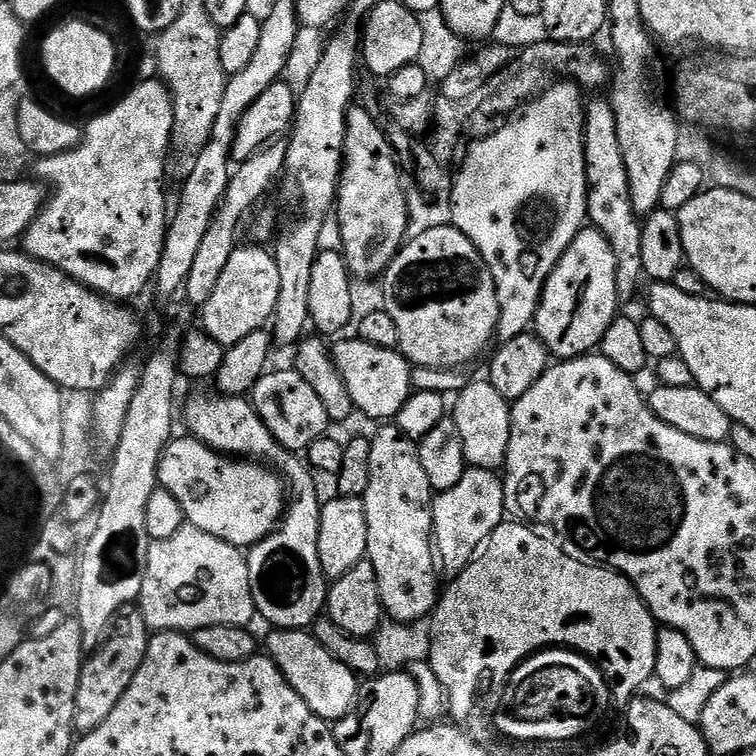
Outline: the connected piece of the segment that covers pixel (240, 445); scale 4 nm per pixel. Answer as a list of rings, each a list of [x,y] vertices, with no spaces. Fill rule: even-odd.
[[[221,395],[220,400],[207,400],[204,396],[196,396],[188,405],[184,408],[184,416],[182,412],[182,424],[184,424],[189,433],[195,439],[201,440],[206,446],[210,446],[215,452],[223,452],[233,458],[251,458],[256,462],[263,462],[265,465],[271,466],[279,475],[282,477],[286,485],[286,511],[283,520],[280,521],[276,531],[271,532],[266,539],[260,540],[258,543],[252,545],[251,548],[247,549],[246,555],[248,557],[248,569],[250,570],[250,590],[254,594],[254,602],[256,603],[256,610],[259,619],[262,621],[269,620],[272,623],[271,627],[276,630],[308,630],[315,625],[316,621],[321,619],[322,613],[325,611],[328,602],[328,589],[330,587],[330,581],[325,576],[322,570],[322,562],[318,562],[318,530],[320,529],[320,509],[322,507],[322,499],[316,493],[316,480],[317,477],[314,475],[313,469],[309,467],[307,463],[297,453],[287,452],[277,440],[272,437],[270,430],[266,430],[266,426],[262,422],[262,418],[258,418],[256,409],[252,407],[251,403],[244,396],[225,396]]]

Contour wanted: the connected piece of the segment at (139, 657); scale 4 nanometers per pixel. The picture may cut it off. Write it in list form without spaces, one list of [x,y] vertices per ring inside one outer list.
[[[139,607],[123,608],[114,621],[114,628],[117,628],[116,636],[109,635],[108,645],[98,649],[93,656],[91,653],[80,672],[78,698],[74,698],[74,729],[77,733],[98,730],[98,726],[110,718],[114,706],[118,706],[122,694],[126,694],[126,686],[134,682],[134,674],[138,674],[138,666],[142,666],[146,658],[150,629],[142,618]]]

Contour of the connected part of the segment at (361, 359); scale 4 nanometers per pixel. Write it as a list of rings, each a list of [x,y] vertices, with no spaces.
[[[359,338],[342,339],[337,339],[337,344],[331,345],[332,358],[336,362],[338,374],[342,374],[342,382],[346,382],[346,390],[350,390],[353,409],[357,413],[365,412],[372,420],[395,421],[398,410],[406,406],[414,391],[413,365],[395,347],[370,346],[368,340]]]

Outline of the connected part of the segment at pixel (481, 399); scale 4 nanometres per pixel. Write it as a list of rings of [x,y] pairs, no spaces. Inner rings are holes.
[[[484,378],[469,382],[455,400],[456,409],[453,412],[451,409],[450,419],[458,426],[458,434],[462,438],[462,450],[469,465],[473,468],[485,468],[488,472],[503,469],[504,459],[508,457],[512,425],[510,401],[502,398],[502,394],[498,394],[498,390],[494,390],[494,386]]]

